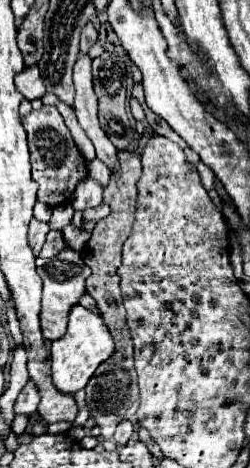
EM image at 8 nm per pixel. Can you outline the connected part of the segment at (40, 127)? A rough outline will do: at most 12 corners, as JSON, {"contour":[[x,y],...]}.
{"contour":[[43,106],[23,118],[37,200],[69,204],[87,178],[63,116]]}

